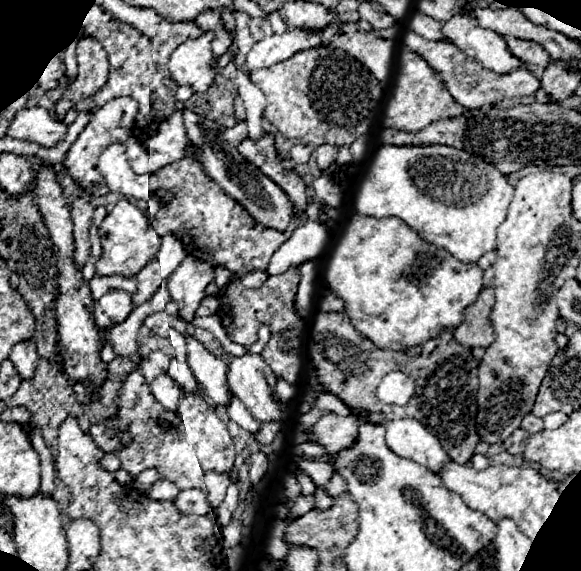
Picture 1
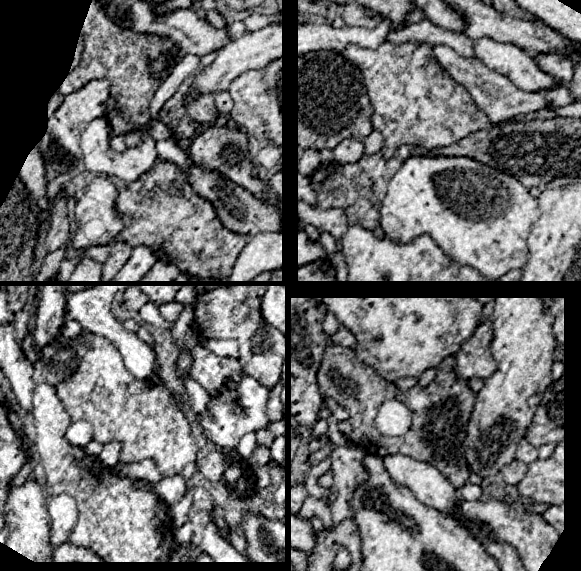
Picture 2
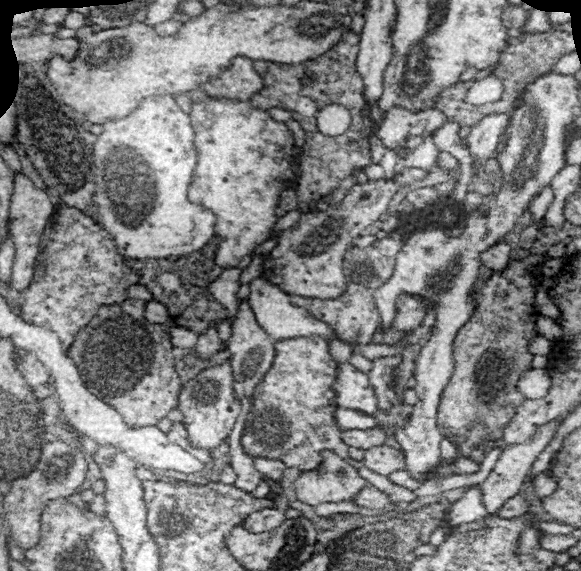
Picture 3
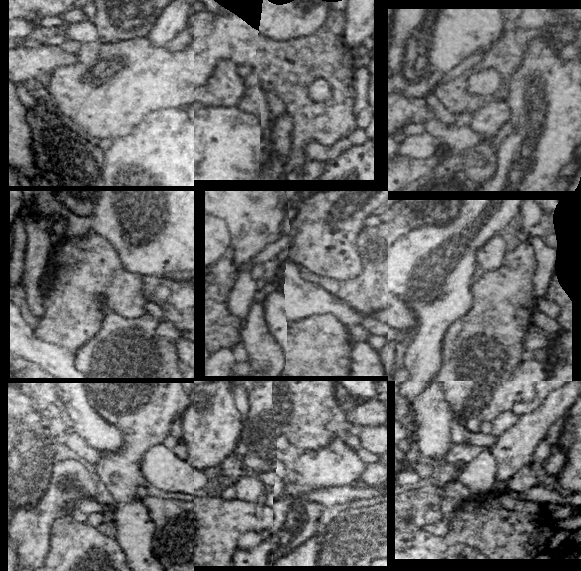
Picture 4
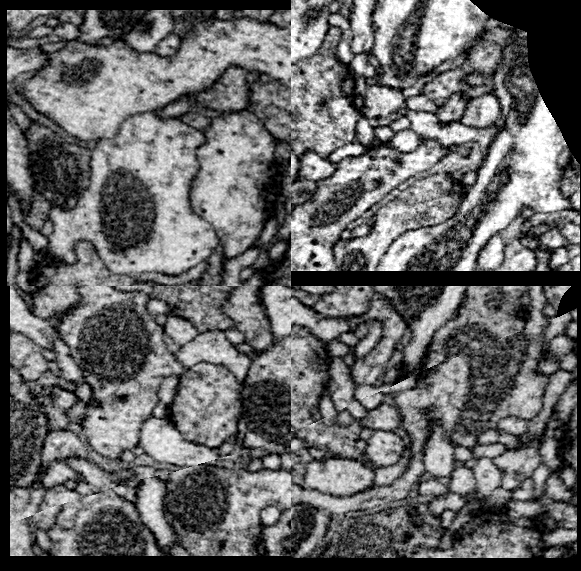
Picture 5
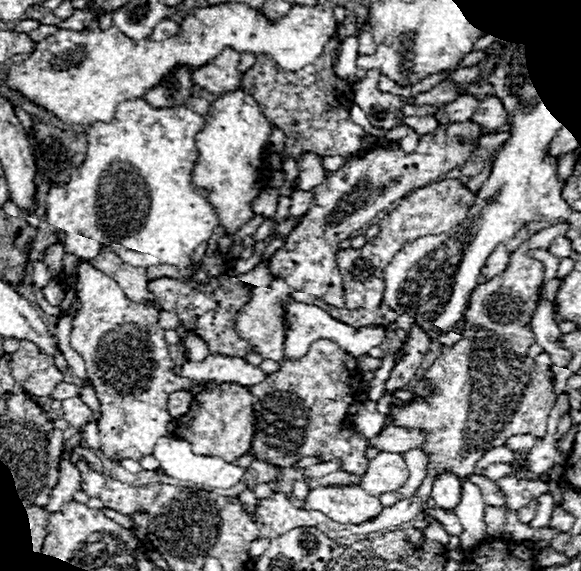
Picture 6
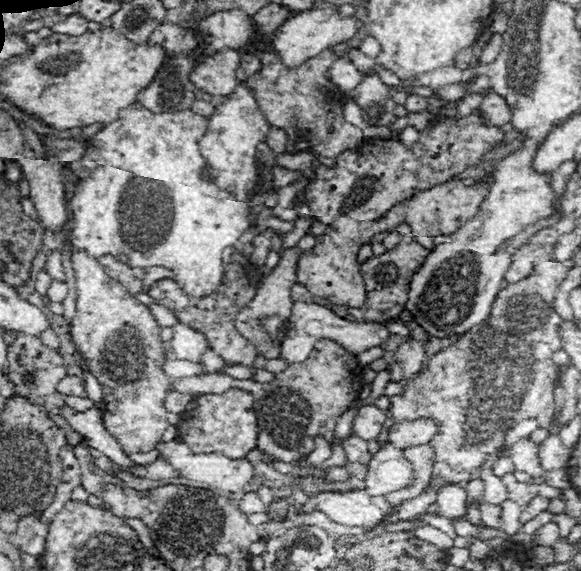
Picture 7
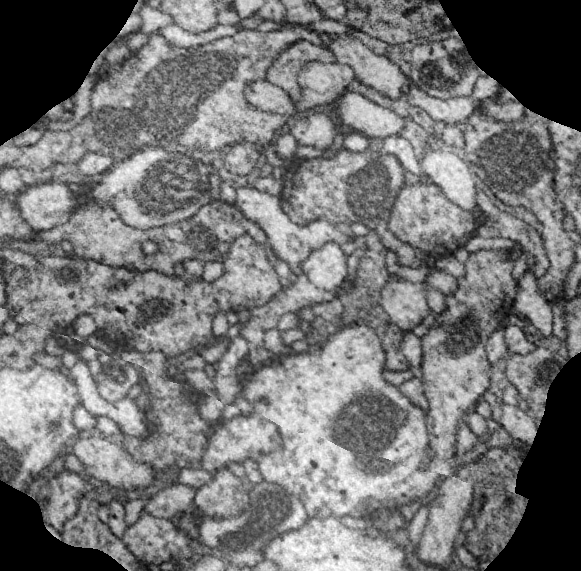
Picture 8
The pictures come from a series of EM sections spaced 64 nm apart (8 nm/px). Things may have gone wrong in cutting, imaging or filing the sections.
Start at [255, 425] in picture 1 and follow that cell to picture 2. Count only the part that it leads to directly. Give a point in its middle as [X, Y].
[197, 398]

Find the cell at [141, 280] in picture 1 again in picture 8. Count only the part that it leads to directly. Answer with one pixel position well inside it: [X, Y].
[262, 95]

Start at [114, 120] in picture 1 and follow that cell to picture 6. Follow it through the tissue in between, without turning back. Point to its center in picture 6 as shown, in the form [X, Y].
[293, 560]

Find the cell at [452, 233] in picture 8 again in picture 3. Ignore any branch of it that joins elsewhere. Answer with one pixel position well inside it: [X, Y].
[210, 407]

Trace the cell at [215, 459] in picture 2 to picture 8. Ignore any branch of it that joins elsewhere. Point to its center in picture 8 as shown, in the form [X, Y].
[90, 163]

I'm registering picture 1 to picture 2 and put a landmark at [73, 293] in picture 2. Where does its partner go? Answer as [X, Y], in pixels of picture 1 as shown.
[100, 323]

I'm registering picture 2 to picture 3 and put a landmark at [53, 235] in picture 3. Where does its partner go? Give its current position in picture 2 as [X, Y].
[462, 102]

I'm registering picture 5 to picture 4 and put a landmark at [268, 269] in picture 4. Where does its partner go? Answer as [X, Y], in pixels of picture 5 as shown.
[252, 271]

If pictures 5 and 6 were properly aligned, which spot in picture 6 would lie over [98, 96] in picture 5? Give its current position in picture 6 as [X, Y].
[93, 79]

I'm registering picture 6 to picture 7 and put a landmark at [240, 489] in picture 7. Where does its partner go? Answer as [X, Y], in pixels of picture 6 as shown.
[239, 490]

